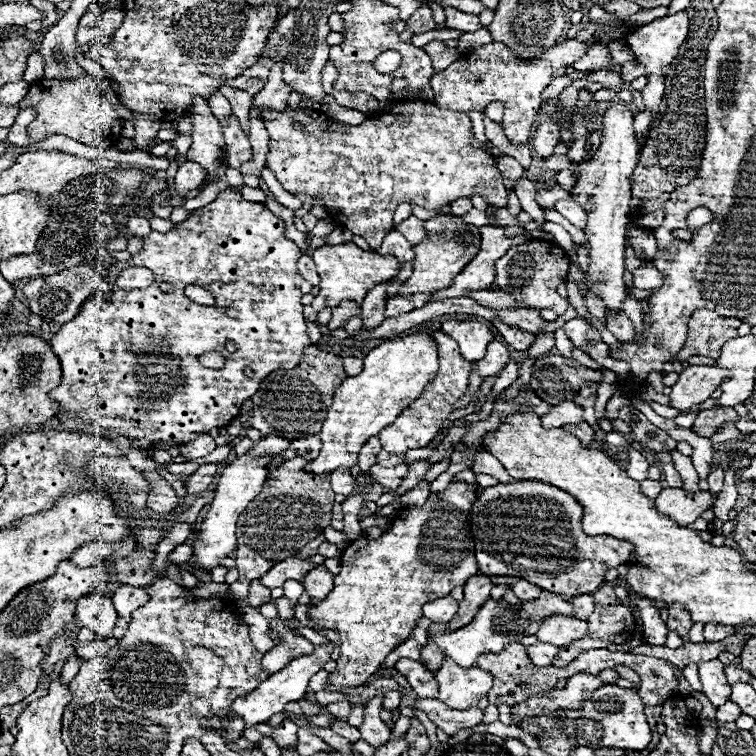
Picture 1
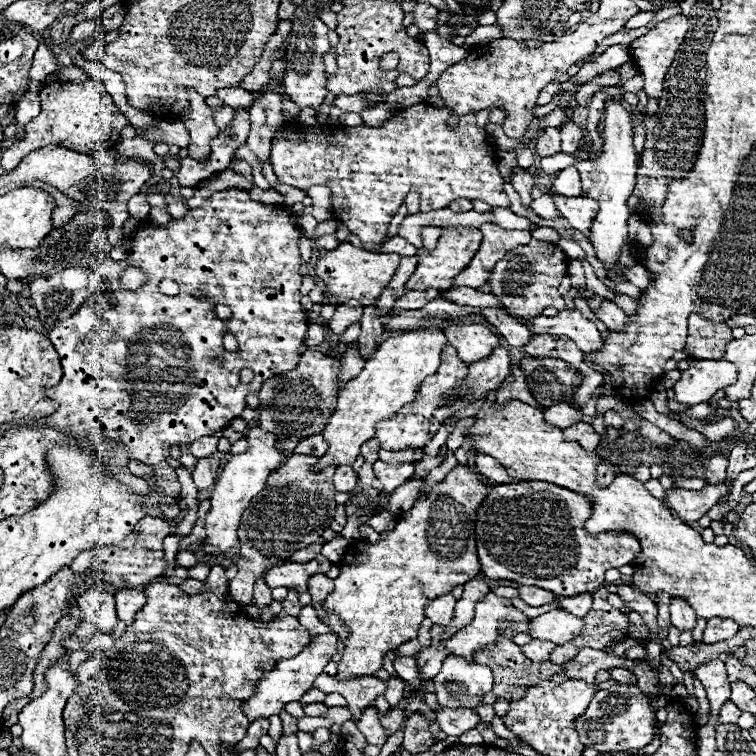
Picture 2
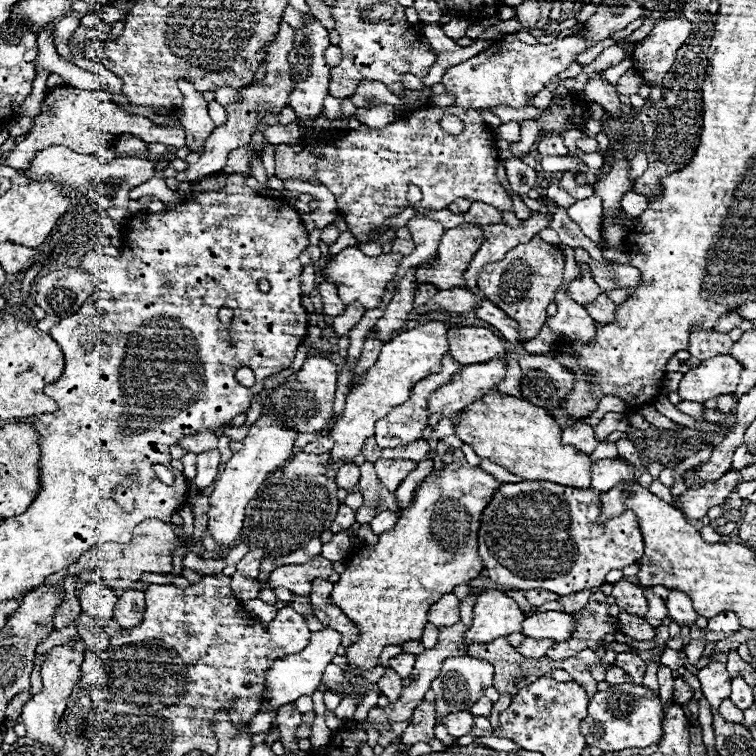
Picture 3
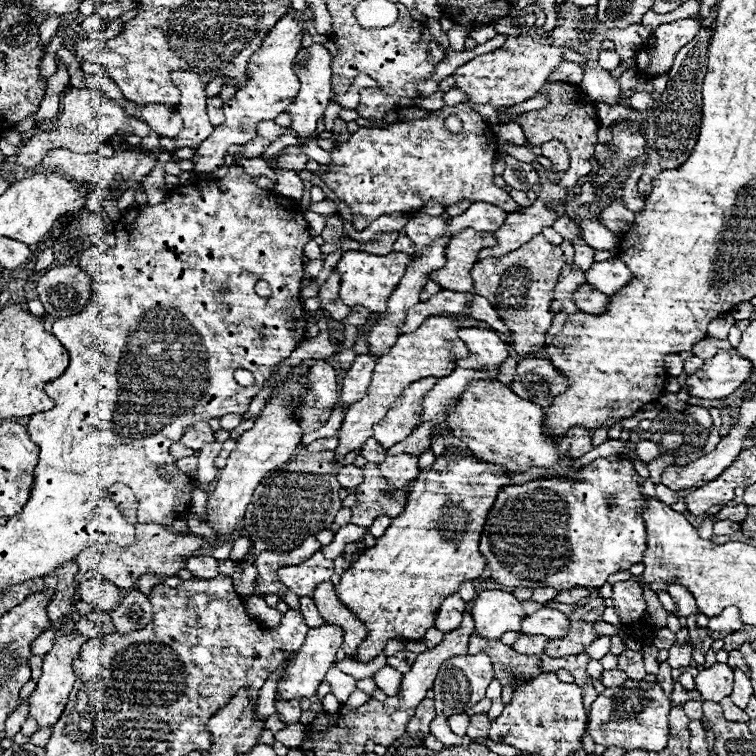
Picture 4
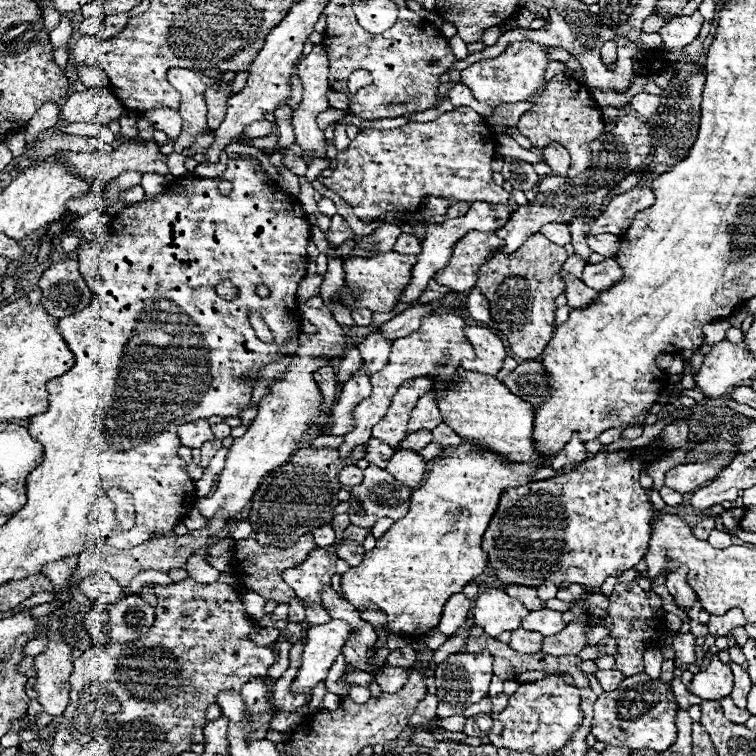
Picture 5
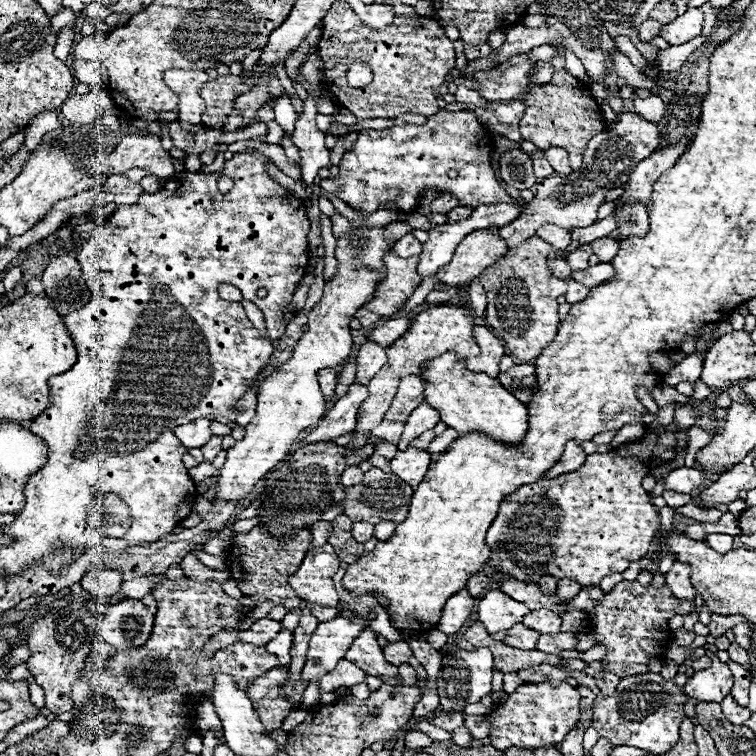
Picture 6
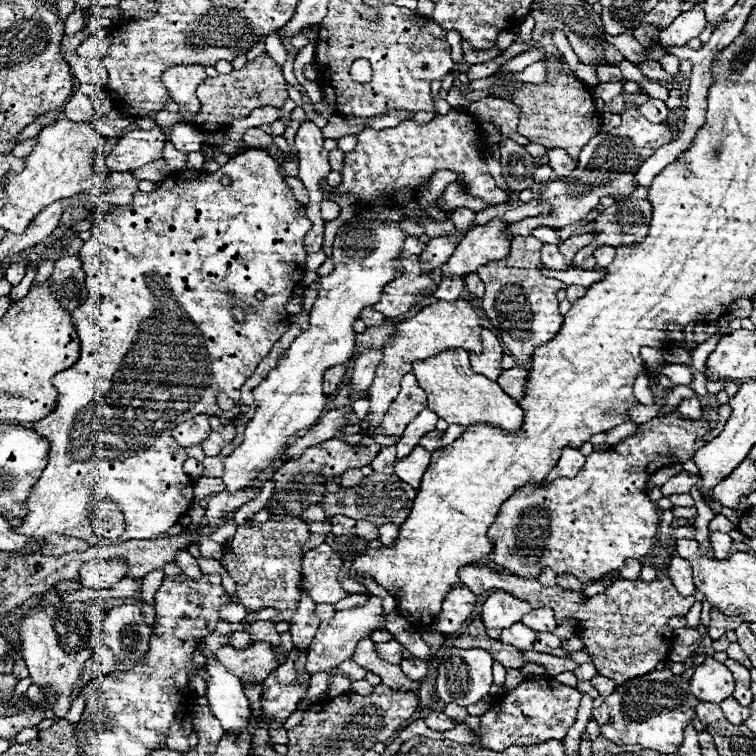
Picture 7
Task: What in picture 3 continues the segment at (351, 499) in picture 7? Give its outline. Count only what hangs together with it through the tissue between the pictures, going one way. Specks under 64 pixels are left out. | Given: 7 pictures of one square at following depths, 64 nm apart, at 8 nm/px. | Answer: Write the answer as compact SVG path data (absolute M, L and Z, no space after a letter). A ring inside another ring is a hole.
M364 462L360 466L362 478L358 482L358 490L364 496L362 506L356 510L356 522L362 526L368 526L382 510L394 510L400 512L400 506L396 502L396 494L390 492L376 476L374 464Z

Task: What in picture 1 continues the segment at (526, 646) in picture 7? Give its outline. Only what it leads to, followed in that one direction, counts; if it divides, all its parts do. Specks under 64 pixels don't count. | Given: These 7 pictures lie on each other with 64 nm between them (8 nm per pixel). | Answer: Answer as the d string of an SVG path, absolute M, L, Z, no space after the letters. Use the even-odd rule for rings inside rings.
M542 642L526 648L530 660L532 660L536 666L550 666L550 664L552 664L552 658L558 654L558 650L560 650L560 648L554 648L552 644L542 644Z

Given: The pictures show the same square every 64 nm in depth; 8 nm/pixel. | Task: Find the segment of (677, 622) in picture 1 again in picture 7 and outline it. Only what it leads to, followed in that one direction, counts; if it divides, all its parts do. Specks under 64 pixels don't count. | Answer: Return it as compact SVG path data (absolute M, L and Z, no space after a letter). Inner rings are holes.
M672 552L672 558L670 558L670 566L668 566L668 572L670 572L670 578L676 586L676 590L682 594L682 596L692 596L696 586L694 586L694 580L692 580L692 568L686 560L682 560L676 552Z

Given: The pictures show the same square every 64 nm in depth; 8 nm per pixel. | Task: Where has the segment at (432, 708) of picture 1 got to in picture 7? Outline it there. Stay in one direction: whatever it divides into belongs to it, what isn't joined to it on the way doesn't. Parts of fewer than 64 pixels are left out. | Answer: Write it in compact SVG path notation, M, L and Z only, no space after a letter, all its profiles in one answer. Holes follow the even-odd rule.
M430 712L426 716L426 724L428 724L428 728L438 730L438 732L444 732L444 730L452 730L454 728L454 722L446 714L442 714L442 712Z

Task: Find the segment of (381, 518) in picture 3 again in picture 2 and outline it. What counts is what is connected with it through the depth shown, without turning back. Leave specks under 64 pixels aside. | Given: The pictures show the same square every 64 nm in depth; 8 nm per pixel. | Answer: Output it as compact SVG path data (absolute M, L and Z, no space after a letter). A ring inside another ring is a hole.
M378 512L378 514L370 516L366 524L372 526L376 532L384 532L384 530L394 528L394 520L396 520L394 512Z

